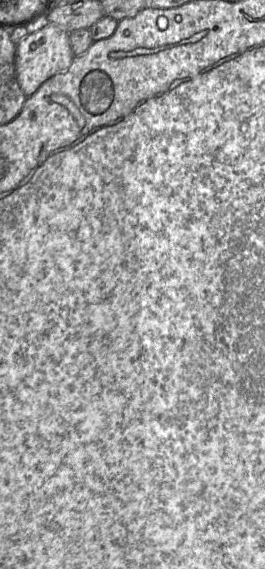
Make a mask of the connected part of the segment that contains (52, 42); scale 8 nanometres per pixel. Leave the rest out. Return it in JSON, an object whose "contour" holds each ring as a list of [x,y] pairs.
{"contour":[[[47,22],[31,28],[28,36],[16,47],[16,77],[25,95],[33,95],[46,80],[67,70],[73,57],[68,32]]]}

